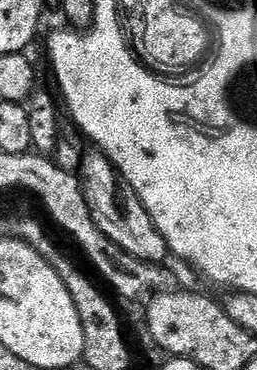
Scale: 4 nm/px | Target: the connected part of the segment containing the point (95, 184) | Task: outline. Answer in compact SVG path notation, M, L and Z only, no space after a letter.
M99 149L89 150L81 156L79 179L83 198L91 210L91 218L95 226L99 226L99 230L108 240L115 242L115 246L122 248L127 255L135 258L140 264L164 265L166 263L164 260L170 259L171 253L163 234L159 234L151 214L147 214L147 210L140 202L128 204L127 201L121 200L123 180L117 177L118 165L109 160Z

